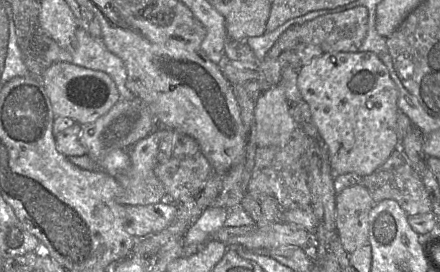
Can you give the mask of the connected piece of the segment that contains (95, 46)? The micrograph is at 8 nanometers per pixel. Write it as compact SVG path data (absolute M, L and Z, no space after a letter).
M78 28L76 30L71 50L64 50L56 42L51 42L44 55L44 60L46 66L57 62L66 62L104 72L114 81L121 99L132 100L135 98L126 88L127 71L123 61L106 48L101 37L92 37L85 29Z

